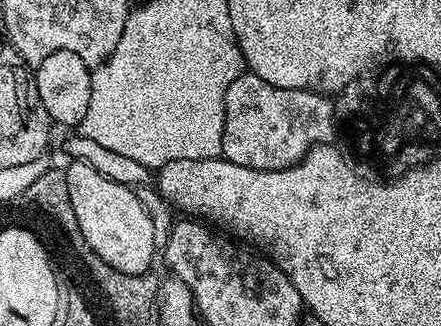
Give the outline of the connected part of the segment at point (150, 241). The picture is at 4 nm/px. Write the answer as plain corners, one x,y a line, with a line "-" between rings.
72,160
69,163
65,176
70,203
86,244
118,272
149,273
153,269
152,257
155,254
157,257
158,247
154,244
154,224
150,224
150,216
146,208
142,208
135,189
110,180
85,162

